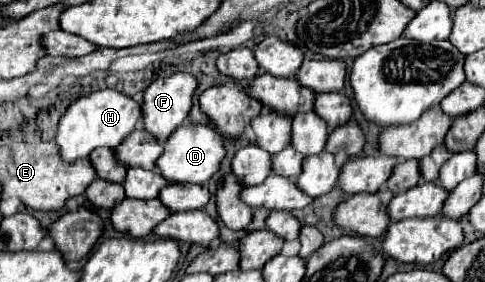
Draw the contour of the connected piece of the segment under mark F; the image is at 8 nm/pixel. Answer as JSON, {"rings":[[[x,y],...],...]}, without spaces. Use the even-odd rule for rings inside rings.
{"rings":[[[177,72],[173,76],[159,78],[159,80],[151,82],[143,90],[143,104],[141,104],[141,108],[143,108],[143,128],[149,134],[153,134],[157,140],[165,142],[169,138],[169,134],[187,118],[195,88],[197,88],[195,76],[183,74],[183,72]]]}

